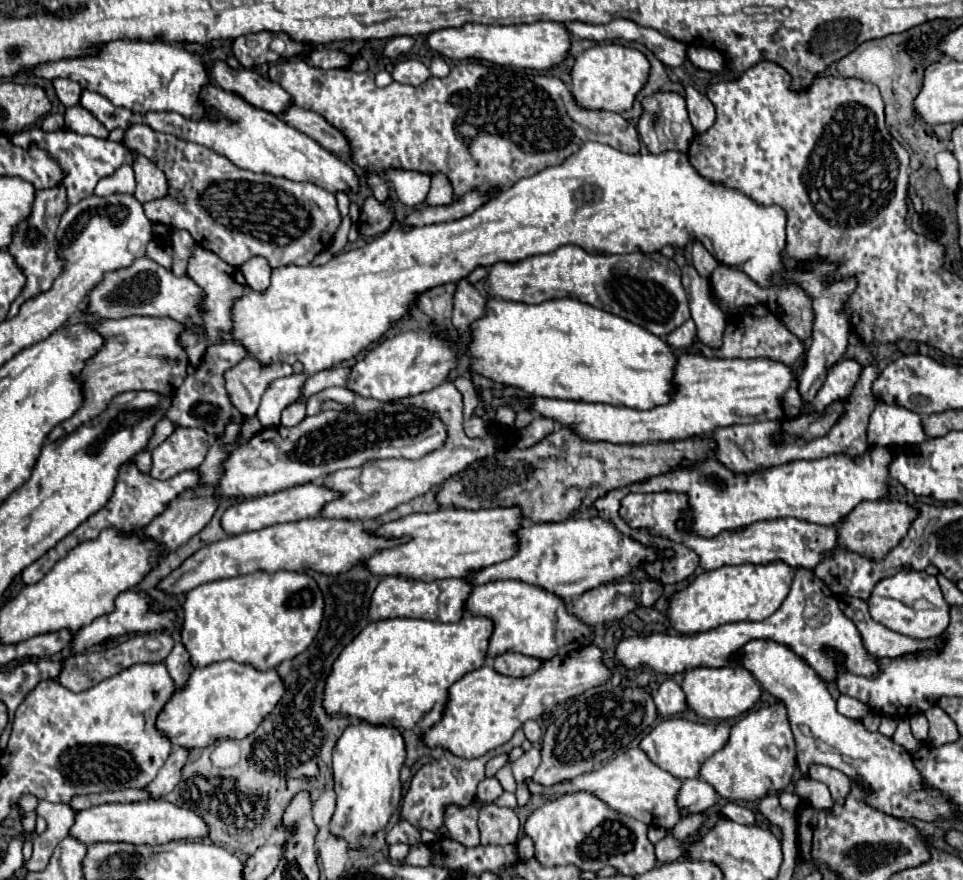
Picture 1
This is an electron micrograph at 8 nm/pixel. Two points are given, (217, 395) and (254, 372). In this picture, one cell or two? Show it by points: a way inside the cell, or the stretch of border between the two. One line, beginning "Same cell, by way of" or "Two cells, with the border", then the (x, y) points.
Two cells, with the border (235, 408), (235, 405), (229, 398), (227, 389), (224, 387), (224, 369), (232, 368), (236, 361), (242, 360), (247, 356)

